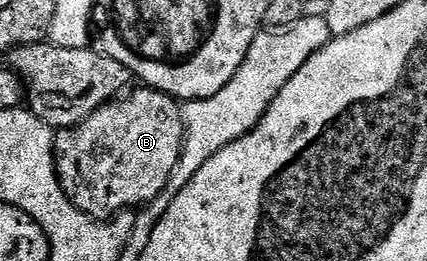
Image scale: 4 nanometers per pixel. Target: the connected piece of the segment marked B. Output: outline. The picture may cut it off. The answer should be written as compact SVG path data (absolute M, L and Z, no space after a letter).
M138 87L135 93L129 93L102 105L78 125L57 130L54 139L54 164L58 166L58 181L74 205L98 221L109 221L123 211L137 210L157 199L176 171L182 144L186 141L182 105L175 98L149 87Z

